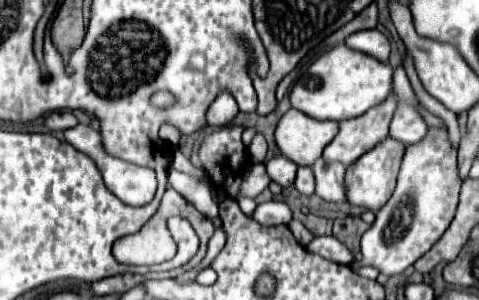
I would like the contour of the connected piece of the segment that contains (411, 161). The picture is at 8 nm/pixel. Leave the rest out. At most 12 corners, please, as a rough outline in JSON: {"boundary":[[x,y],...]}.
{"boundary":[[448,130],[406,146],[362,264],[402,274],[450,226],[460,184]]}

